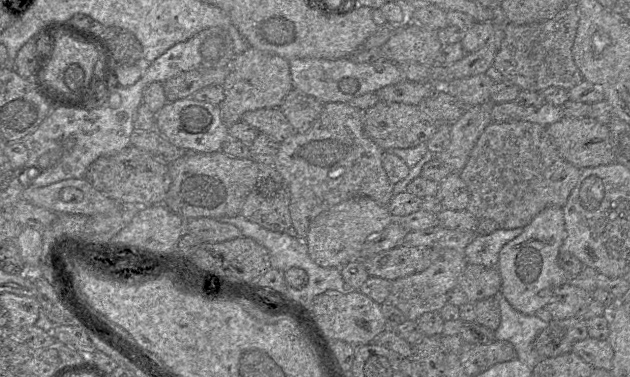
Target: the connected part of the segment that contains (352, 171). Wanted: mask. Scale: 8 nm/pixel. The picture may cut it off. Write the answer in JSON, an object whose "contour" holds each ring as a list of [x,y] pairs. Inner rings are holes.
{"contour":[[[349,103],[323,104],[319,117],[308,129],[294,132],[279,144],[274,167],[286,180],[290,191],[290,216],[298,239],[305,240],[311,222],[318,215],[344,200],[366,196],[382,206],[388,206],[392,200],[393,184],[382,166],[382,155],[385,151],[365,135],[363,114],[364,111]]]}

